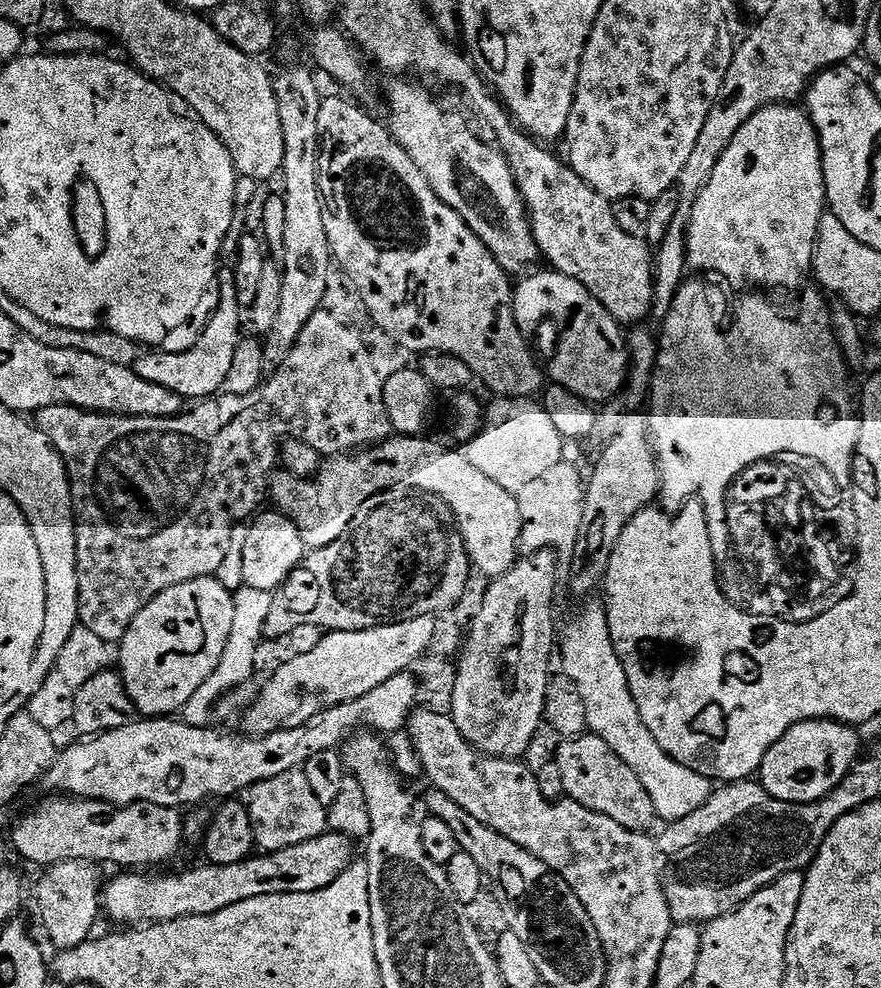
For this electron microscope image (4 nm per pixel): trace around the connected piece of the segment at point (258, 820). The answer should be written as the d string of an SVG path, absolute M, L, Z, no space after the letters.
M304 770L278 774L278 778L253 784L252 797L246 800L248 812L252 815L252 829L256 835L256 848L261 853L286 850L310 842L329 831L328 808L319 800Z

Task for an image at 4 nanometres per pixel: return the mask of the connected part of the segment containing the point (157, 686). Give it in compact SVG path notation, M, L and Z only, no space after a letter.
M211 576L180 583L163 591L136 615L119 645L118 672L141 717L168 718L183 710L186 702L194 698L196 691L220 664L233 632L234 616L233 593L217 577Z

